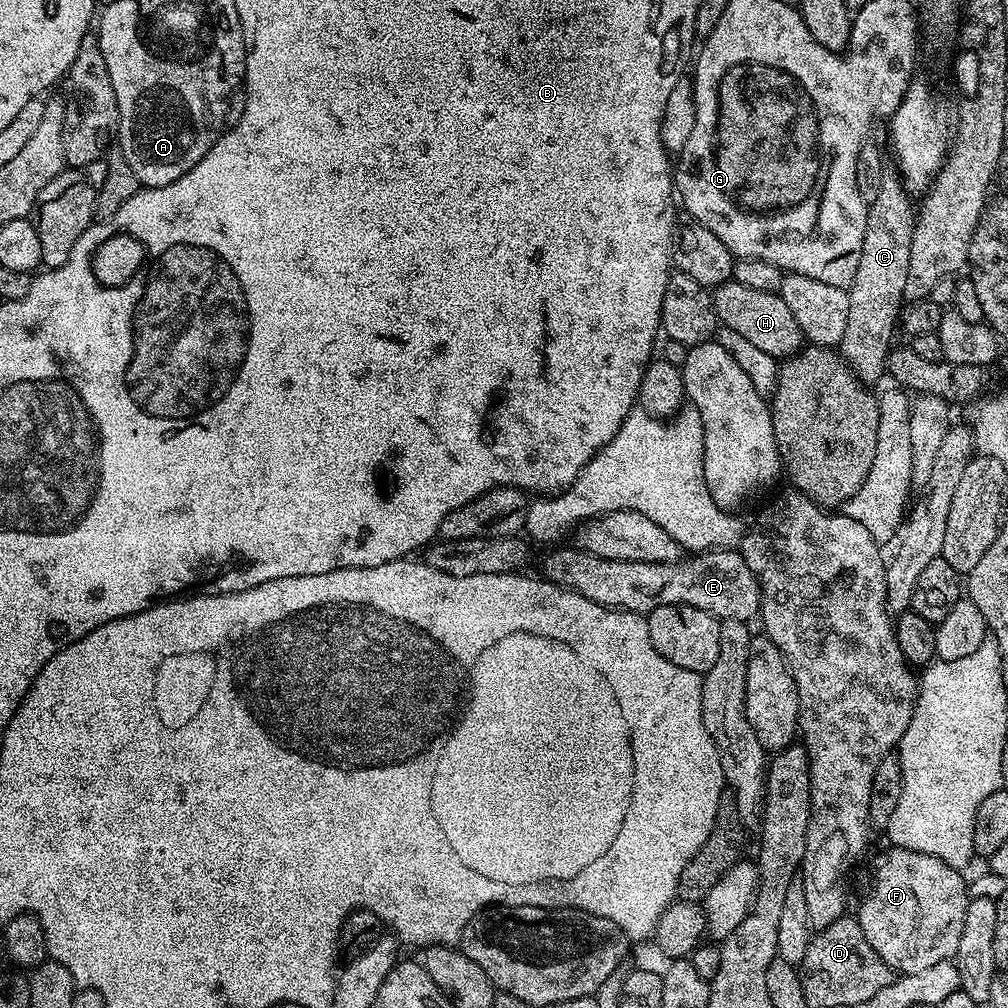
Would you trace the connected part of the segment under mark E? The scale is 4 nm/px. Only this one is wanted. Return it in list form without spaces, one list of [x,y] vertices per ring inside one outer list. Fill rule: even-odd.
[[[574,546],[552,551],[542,564],[543,577],[578,592],[598,605],[619,611],[647,614],[658,606],[688,605],[706,610],[716,619],[755,619],[760,610],[760,584],[735,549],[709,549],[674,563],[630,562],[598,558]]]

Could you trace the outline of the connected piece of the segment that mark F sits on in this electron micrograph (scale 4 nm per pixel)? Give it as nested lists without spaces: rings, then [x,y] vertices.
[[[895,846],[889,847],[889,852],[885,854],[884,861],[876,868],[876,873],[872,876],[872,896],[868,896],[860,904],[860,912],[858,911],[858,919],[862,926],[862,934],[866,934],[866,942],[870,942],[870,946],[874,946],[874,954],[878,954],[878,958],[882,958],[882,962],[886,962],[886,966],[890,966],[893,973],[903,974],[906,976],[916,976],[922,970],[930,970],[930,966],[938,966],[939,964],[951,961],[958,950],[958,942],[962,938],[962,922],[966,918],[966,910],[968,909],[968,901],[970,899],[970,888],[957,869],[946,866],[941,860],[936,860],[932,856],[924,856],[920,852],[911,852],[905,848]]]

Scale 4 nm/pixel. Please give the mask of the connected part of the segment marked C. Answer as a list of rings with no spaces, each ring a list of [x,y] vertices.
[[[886,166],[882,170],[878,198],[868,205],[866,234],[862,238],[858,270],[854,274],[854,282],[847,288],[850,322],[846,326],[846,334],[842,334],[838,351],[852,373],[869,386],[876,386],[880,379],[885,379],[888,354],[894,347],[892,335],[898,332],[898,321],[906,304],[904,291],[906,274],[910,274],[910,242],[917,219],[911,199],[913,197],[905,188],[899,171]]]

